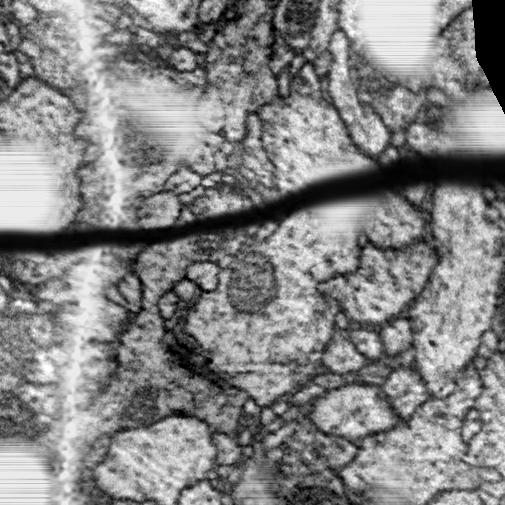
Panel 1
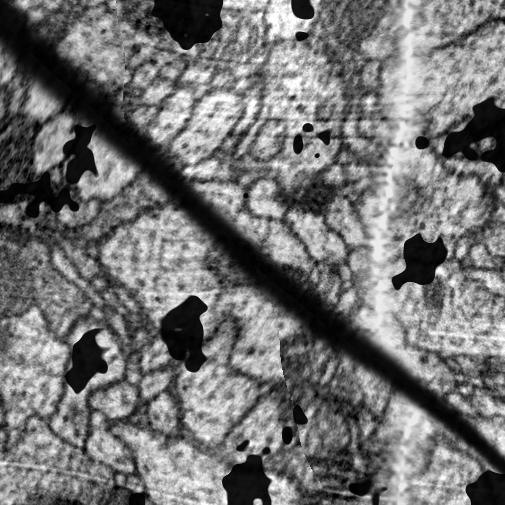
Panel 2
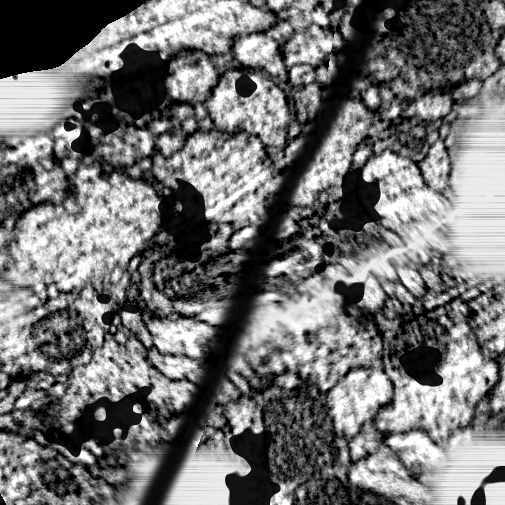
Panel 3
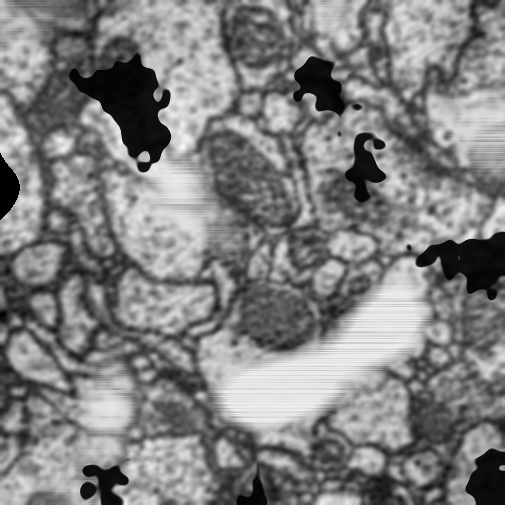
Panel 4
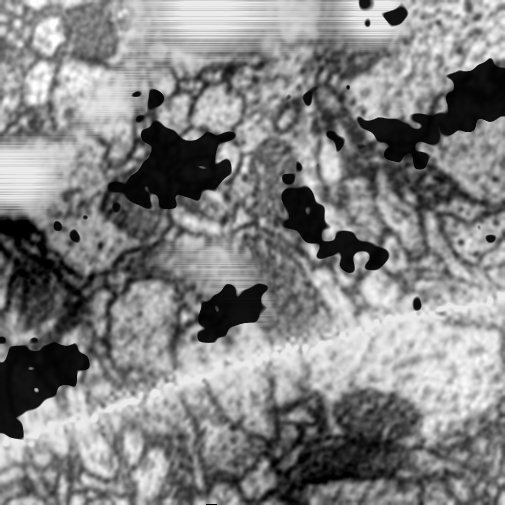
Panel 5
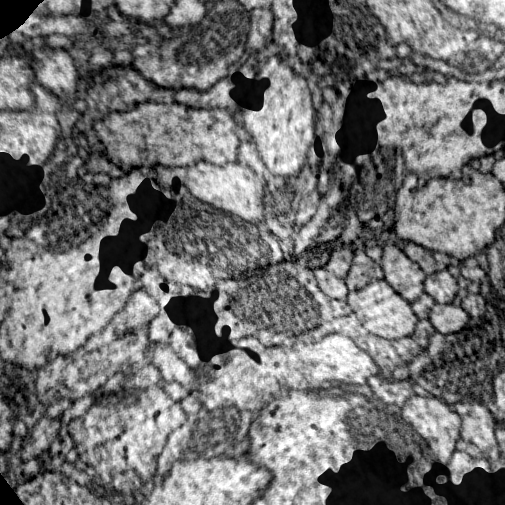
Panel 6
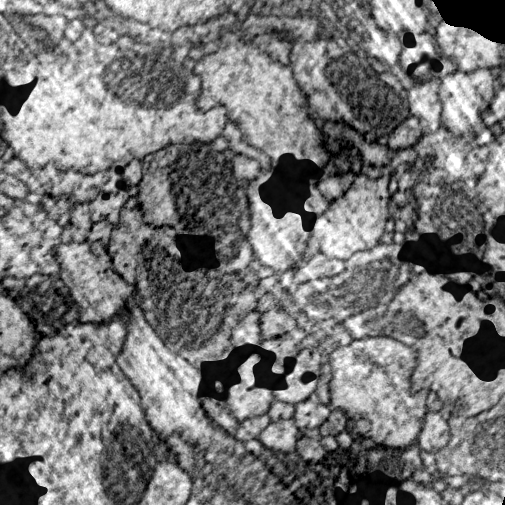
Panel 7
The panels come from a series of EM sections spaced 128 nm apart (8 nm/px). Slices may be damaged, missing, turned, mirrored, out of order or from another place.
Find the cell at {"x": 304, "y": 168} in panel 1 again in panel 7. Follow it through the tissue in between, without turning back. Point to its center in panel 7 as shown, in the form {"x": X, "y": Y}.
{"x": 68, "y": 106}

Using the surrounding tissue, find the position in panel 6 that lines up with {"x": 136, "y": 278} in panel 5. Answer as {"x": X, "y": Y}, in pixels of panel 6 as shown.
{"x": 309, "y": 136}

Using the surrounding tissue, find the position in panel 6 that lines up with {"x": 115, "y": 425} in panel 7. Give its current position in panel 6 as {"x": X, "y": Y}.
{"x": 345, "y": 424}

